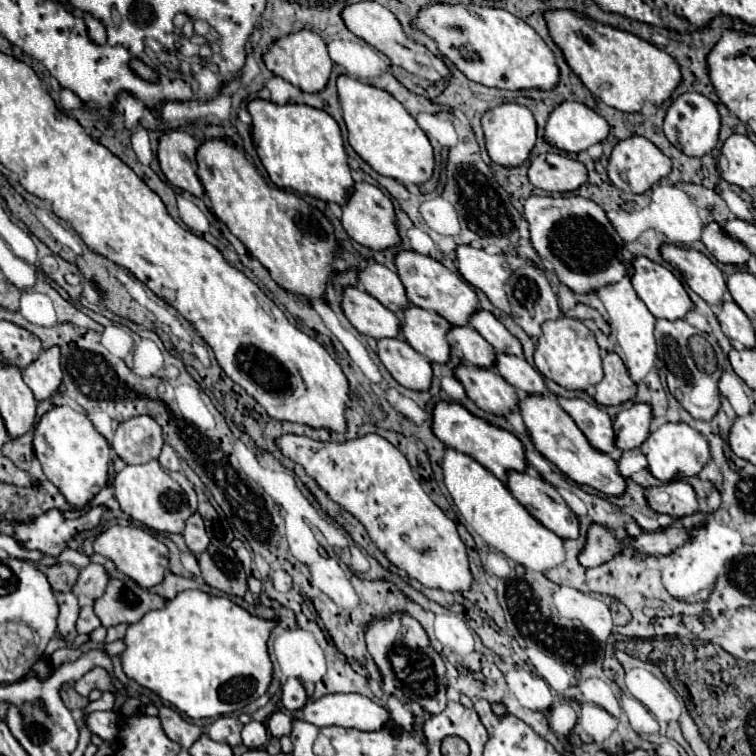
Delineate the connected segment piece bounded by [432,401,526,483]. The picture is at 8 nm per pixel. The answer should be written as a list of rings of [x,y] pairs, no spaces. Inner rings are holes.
[[[444,401],[436,403],[432,411],[432,431],[446,447],[452,447],[464,455],[472,455],[472,459],[484,463],[484,467],[488,467],[488,471],[492,471],[498,479],[504,479],[504,483],[508,471],[518,471],[518,473],[526,471],[526,455],[518,437],[514,437],[510,431],[502,431],[490,425],[488,421],[472,415],[460,403],[444,403]]]

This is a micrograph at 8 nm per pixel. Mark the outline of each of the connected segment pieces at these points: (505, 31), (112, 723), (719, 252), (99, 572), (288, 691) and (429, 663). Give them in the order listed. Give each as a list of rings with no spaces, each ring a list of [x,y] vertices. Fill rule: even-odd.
[[[430,5],[420,11],[416,27],[426,31],[426,35],[436,41],[442,55],[446,55],[470,81],[508,91],[550,91],[558,85],[560,69],[556,65],[554,51],[532,27],[504,9],[476,5]]]
[[[96,711],[96,713],[90,713],[88,715],[88,727],[92,733],[100,735],[102,739],[116,739],[118,731],[120,731],[120,725],[122,725],[122,719],[116,717],[114,711]]]
[[[710,223],[704,227],[702,243],[716,257],[716,261],[720,261],[724,265],[744,267],[750,259],[750,251],[742,243],[734,241],[730,235],[726,235],[718,223]]]
[[[90,563],[88,567],[84,567],[80,571],[78,581],[74,585],[74,591],[76,591],[76,595],[82,595],[90,601],[96,601],[104,593],[106,585],[108,585],[108,575],[106,575],[104,567],[98,563]]]
[[[286,679],[282,685],[282,705],[288,711],[298,711],[306,703],[306,691],[298,679]]]
[[[394,613],[388,619],[374,619],[370,623],[368,631],[366,631],[366,645],[368,645],[368,651],[370,651],[372,659],[374,659],[374,663],[380,669],[382,677],[384,679],[388,677],[390,681],[394,681],[394,687],[400,689],[406,699],[418,703],[430,715],[438,715],[440,711],[444,711],[444,707],[446,707],[446,677],[444,677],[446,669],[444,669],[444,661],[430,647],[430,641],[426,637],[426,631],[422,629],[422,625],[416,619],[408,617],[406,613]]]

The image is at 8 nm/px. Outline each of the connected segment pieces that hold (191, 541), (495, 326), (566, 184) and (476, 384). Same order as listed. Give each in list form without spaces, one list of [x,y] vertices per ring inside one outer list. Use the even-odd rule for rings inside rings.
[[[194,513],[194,515],[186,521],[186,529],[184,529],[182,535],[184,535],[184,539],[186,539],[188,549],[190,549],[194,555],[200,555],[200,553],[204,553],[204,551],[208,549],[210,539],[208,539],[208,535],[206,535],[206,531],[204,531],[204,521],[202,521],[202,517],[200,517],[198,513]]]
[[[480,309],[472,315],[470,325],[496,349],[496,353],[504,351],[504,355],[520,355],[522,357],[522,343],[488,311]]]
[[[542,153],[532,159],[528,169],[530,183],[546,193],[576,191],[586,183],[588,173],[582,163],[560,153]]]
[[[460,365],[456,369],[458,381],[464,385],[466,395],[486,413],[504,417],[518,411],[518,393],[508,385],[494,369],[480,369],[472,365]]]

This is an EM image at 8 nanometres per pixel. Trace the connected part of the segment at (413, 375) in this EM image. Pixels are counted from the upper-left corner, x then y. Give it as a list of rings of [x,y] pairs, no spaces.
[[[380,339],[378,357],[392,377],[414,391],[428,391],[432,385],[432,367],[428,359],[416,353],[402,339]]]

